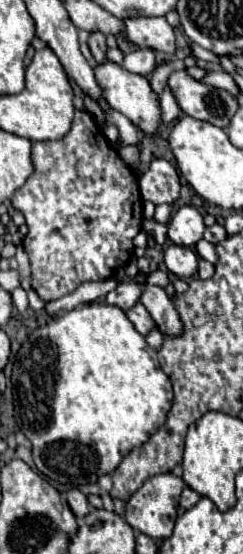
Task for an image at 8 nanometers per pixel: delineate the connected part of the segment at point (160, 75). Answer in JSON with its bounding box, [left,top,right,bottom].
[150,60,185,102]

